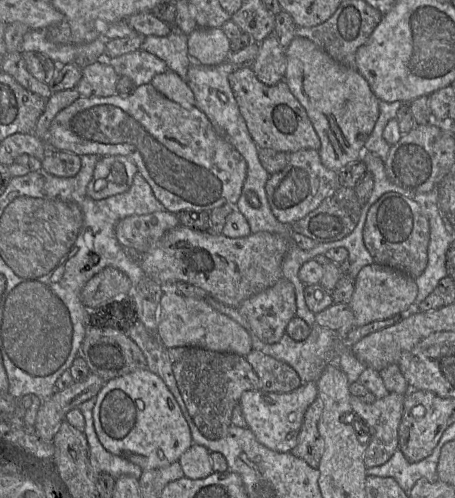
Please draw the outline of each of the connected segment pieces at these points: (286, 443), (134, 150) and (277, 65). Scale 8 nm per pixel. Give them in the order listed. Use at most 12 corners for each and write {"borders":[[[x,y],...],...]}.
{"borders":[[[317,382],[288,393],[243,392],[239,404],[257,441],[276,452],[297,444]],[[150,83],[79,97],[48,148],[125,156],[167,211],[235,205],[247,165]],[[271,34],[251,67],[267,86],[284,80],[285,49]]]}

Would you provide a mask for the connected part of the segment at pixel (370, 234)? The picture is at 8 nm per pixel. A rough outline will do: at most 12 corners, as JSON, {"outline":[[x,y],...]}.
{"outline":[[396,192],[369,209],[363,242],[375,263],[413,279],[427,266],[430,226]]}

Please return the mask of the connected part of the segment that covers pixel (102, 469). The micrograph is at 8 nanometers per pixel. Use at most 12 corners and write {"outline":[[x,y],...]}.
{"outline":[[96,399],[78,408],[85,419],[89,462],[96,474],[139,479],[143,470],[108,452],[93,423]]}

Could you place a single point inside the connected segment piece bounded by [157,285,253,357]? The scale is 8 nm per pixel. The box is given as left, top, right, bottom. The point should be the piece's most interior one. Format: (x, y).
(183, 321)

